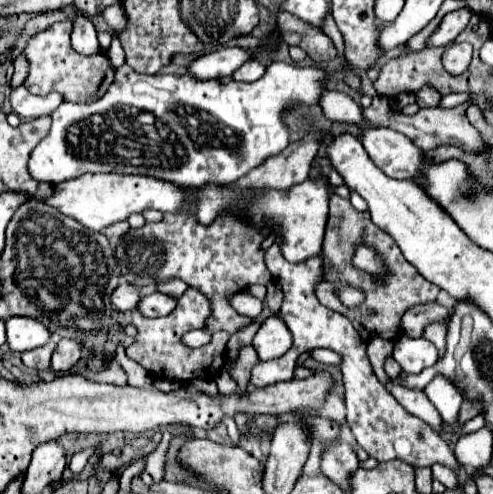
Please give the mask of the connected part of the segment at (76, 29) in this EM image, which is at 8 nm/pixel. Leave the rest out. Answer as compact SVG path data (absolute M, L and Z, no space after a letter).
M77 14L77 18L73 20L73 34L71 34L71 42L73 42L73 48L81 54L97 54L101 52L101 46L97 42L97 32L95 32L95 26L93 22L83 16L83 14Z

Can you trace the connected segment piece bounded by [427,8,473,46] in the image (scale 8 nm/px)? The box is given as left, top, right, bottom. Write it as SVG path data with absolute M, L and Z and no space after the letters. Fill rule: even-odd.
M461 8L461 10L449 12L449 14L443 18L441 26L431 34L427 46L447 46L447 44L451 44L451 42L459 36L459 32L465 30L465 26L469 24L471 14L473 14L473 12L471 12L469 8Z

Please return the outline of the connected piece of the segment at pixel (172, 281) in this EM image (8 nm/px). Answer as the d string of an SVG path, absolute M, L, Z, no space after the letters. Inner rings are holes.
M169 278L169 280L161 282L161 288L165 288L165 292L167 292L169 296L179 298L179 296L189 288L189 286L185 286L185 282L179 280L179 278Z

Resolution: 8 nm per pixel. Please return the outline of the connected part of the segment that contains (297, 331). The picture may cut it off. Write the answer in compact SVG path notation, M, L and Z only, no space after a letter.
M277 242L265 252L265 264L269 272L273 274L273 280L281 286L283 290L283 306L281 306L281 318L285 320L287 328L293 334L293 346L289 348L287 354L283 354L277 360L267 360L267 362L257 362L251 370L251 380L253 386L261 388L267 384L275 384L281 380L291 380L293 370L297 366L297 358L313 348L329 348L335 350L343 356L343 384L345 384L345 404L347 404L347 422L353 430L353 436L357 444L375 460L379 462L389 462L389 460L403 460L411 466L431 466L435 462L457 468L457 460L453 456L453 448L449 442L437 434L431 426L427 426L423 420L411 416L387 390L385 386L377 380L369 358L365 354L365 342L359 338L355 328L351 326L349 319L345 316L327 310L321 306L321 302L315 296L315 284L323 274L323 262L321 256L309 258L301 264L289 264L277 246Z

